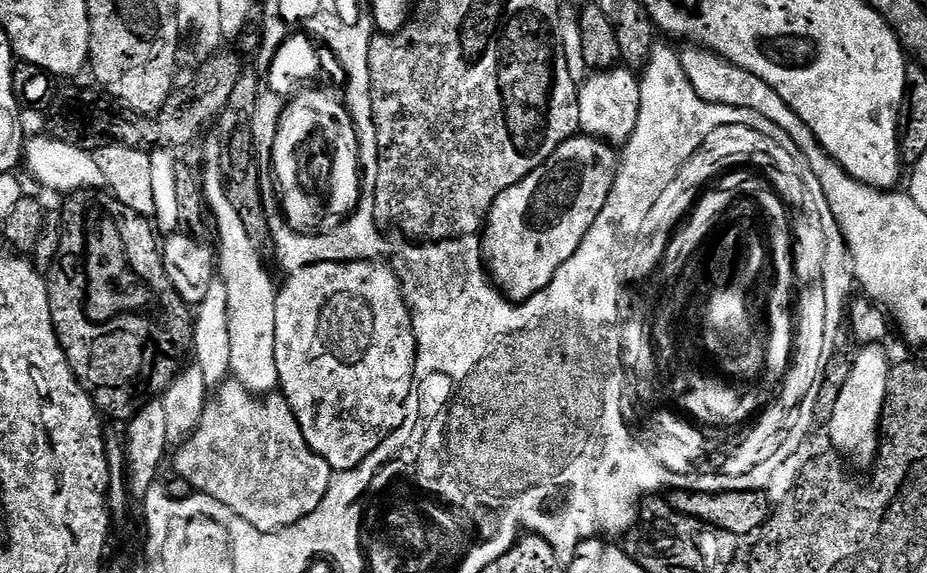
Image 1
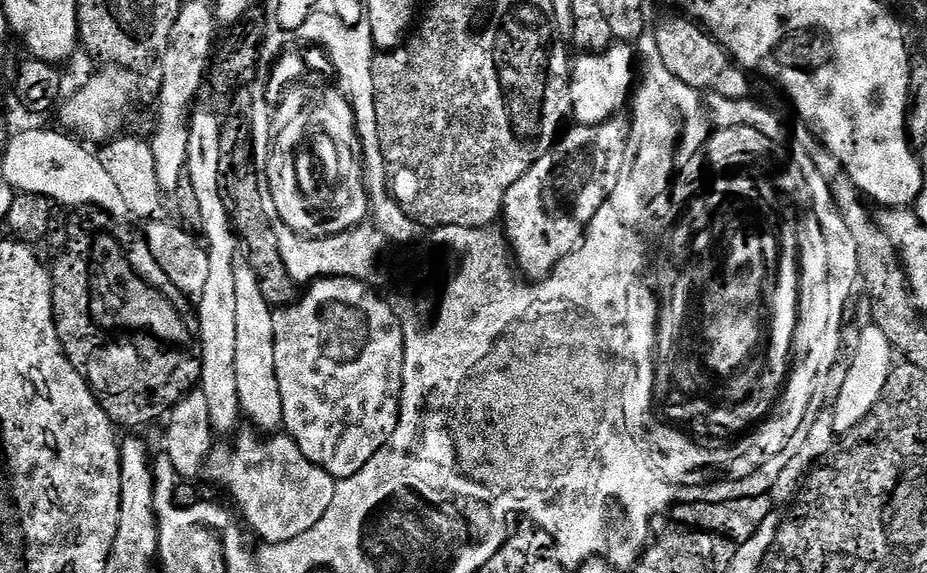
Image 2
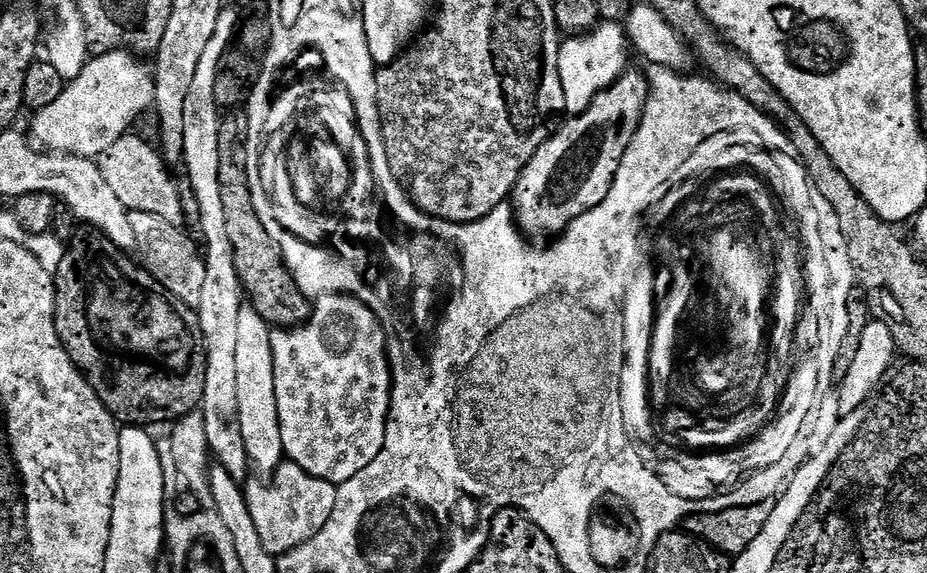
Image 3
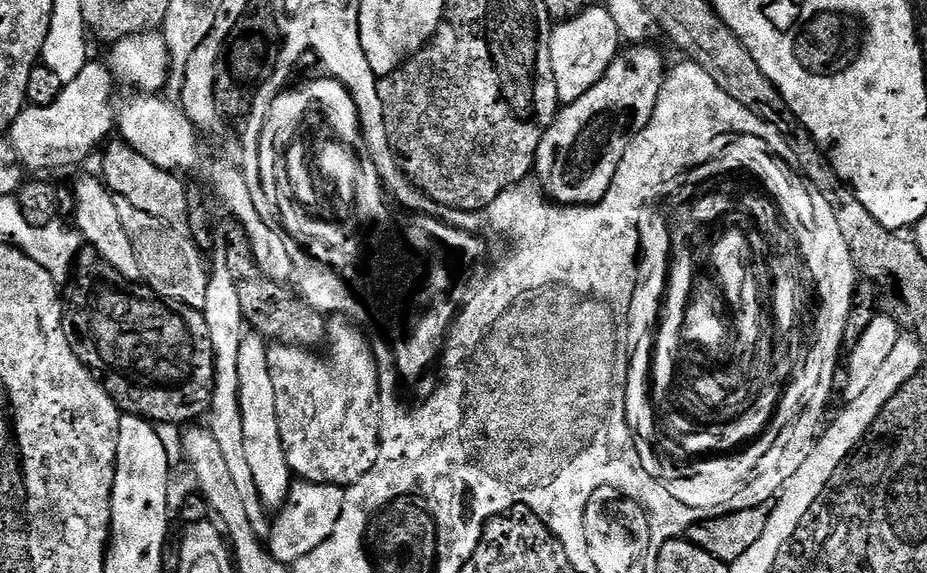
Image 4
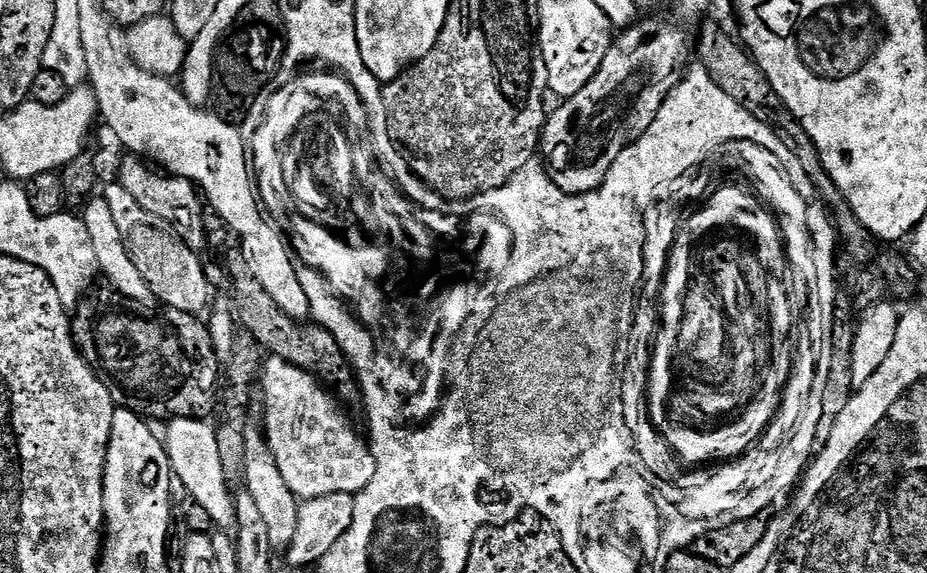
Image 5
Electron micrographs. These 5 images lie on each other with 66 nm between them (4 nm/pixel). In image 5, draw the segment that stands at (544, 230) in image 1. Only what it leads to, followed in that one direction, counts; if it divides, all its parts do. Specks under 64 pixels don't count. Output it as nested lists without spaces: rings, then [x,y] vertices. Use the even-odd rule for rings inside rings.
[[[637,19],[631,26],[623,29],[613,39],[606,58],[602,60],[602,66],[578,94],[563,101],[561,108],[551,109],[550,115],[545,119],[544,131],[542,133],[543,151],[548,151],[546,167],[552,174],[552,180],[566,194],[577,196],[593,192],[600,188],[610,174],[610,166],[646,130],[650,130],[650,122],[658,118],[658,110],[662,110],[662,102],[678,86],[678,82],[684,77],[684,73],[690,67],[690,36],[683,32],[676,24],[668,20],[643,20]]]

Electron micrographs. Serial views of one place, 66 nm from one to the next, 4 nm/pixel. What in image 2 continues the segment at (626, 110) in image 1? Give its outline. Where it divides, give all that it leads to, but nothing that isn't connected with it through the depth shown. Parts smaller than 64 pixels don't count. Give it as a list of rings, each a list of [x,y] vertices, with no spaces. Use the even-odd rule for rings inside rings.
[[[614,42],[605,52],[580,54],[571,61],[570,98],[571,119],[577,125],[601,124],[612,119],[629,103],[634,88],[634,48],[628,42]],[[633,52],[633,60],[632,60]],[[633,72],[633,76],[632,76]]]

